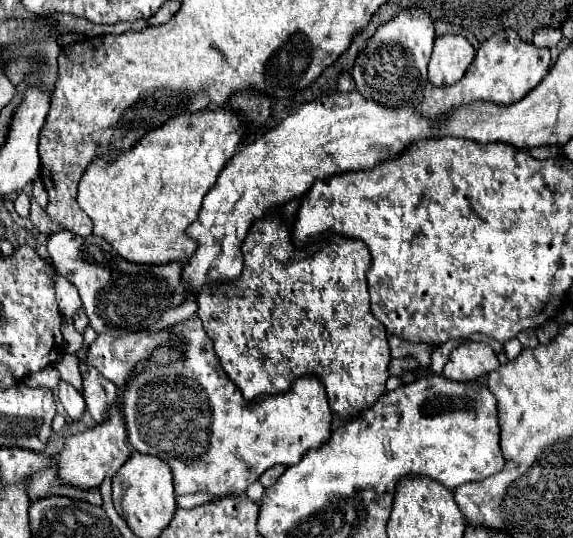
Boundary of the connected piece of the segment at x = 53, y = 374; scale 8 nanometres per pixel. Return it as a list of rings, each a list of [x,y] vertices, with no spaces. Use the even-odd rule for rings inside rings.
[[[47,366],[43,372],[37,372],[37,374],[29,376],[25,382],[27,382],[29,386],[33,386],[33,388],[43,386],[43,388],[51,388],[51,390],[53,390],[53,388],[57,388],[59,380],[61,380],[59,370],[57,370],[55,366]]]

